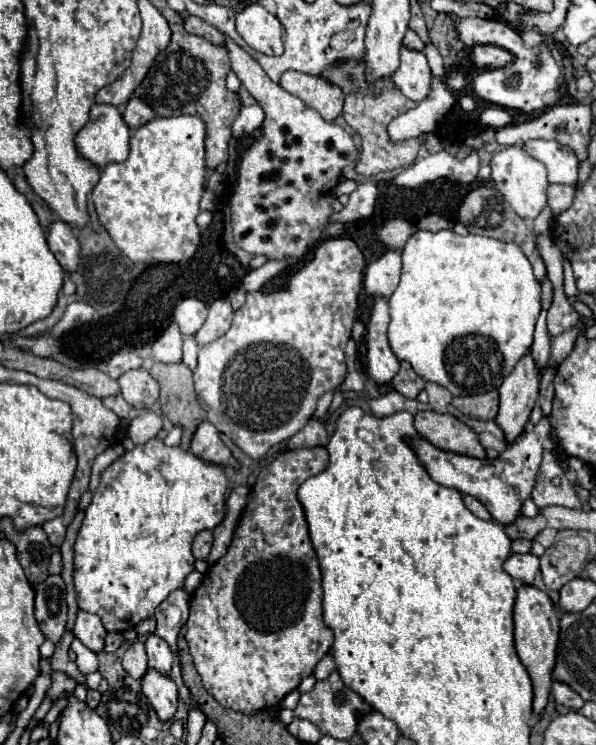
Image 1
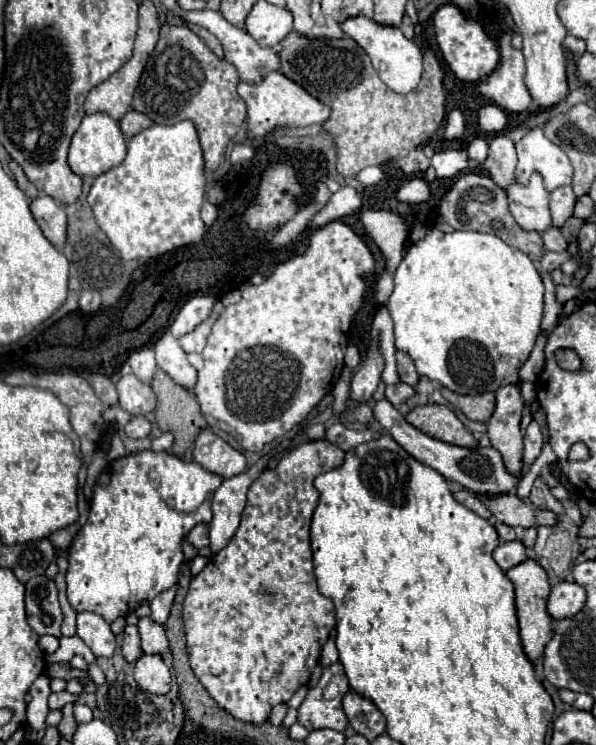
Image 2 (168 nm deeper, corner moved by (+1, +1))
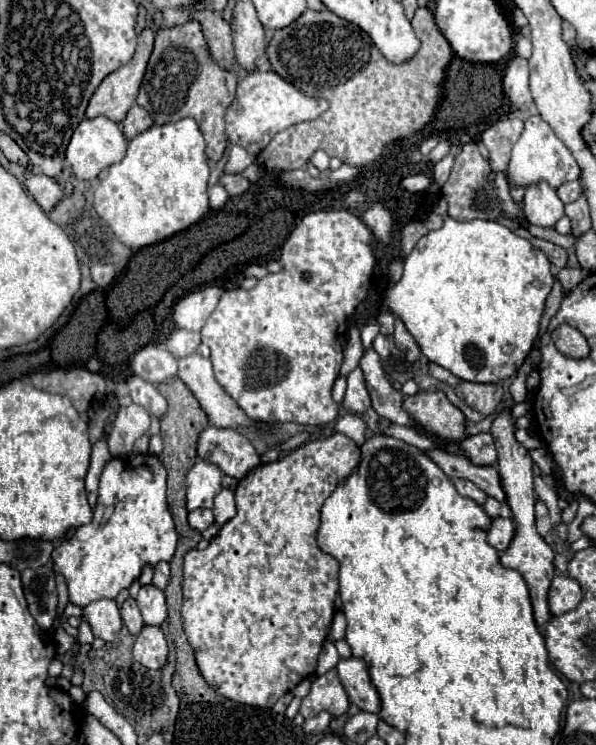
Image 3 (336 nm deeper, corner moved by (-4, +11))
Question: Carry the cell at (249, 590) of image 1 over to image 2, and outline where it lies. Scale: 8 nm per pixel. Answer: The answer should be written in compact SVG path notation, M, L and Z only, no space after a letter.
M326 439L302 443L286 451L276 469L262 471L248 487L242 521L230 543L212 555L208 565L190 581L182 613L190 667L218 707L240 721L264 723L274 705L290 701L308 683L312 669L320 661L320 651L336 625L334 603L316 585L310 521L320 499L314 479L320 473L338 469L342 461L344 451Z

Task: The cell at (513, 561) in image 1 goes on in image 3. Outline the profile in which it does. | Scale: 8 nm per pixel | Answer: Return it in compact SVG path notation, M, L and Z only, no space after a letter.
M501 517L493 519L493 525L487 531L489 545L493 545L499 553L503 553L513 541L513 537L515 537L515 523L511 519L501 519Z

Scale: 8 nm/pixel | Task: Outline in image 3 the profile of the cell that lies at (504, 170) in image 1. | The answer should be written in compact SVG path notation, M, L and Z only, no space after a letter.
M545 181L529 185L523 197L523 211L525 219L531 225L539 227L553 227L563 217L563 203L557 197L555 189L549 187Z

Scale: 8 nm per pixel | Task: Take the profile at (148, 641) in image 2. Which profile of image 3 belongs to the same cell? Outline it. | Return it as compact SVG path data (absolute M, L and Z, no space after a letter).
M147 585L139 589L137 605L141 609L145 625L161 627L167 619L167 607L165 607L165 595L155 585Z

